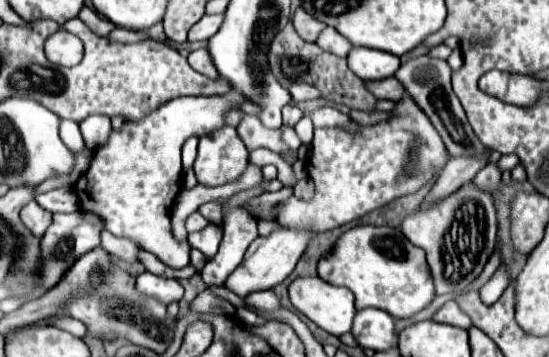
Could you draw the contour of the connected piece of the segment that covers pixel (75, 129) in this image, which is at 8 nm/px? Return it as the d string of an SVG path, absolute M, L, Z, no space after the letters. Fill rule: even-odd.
M61 120L61 140L74 153L85 150L85 143L79 132L79 124L71 120Z

